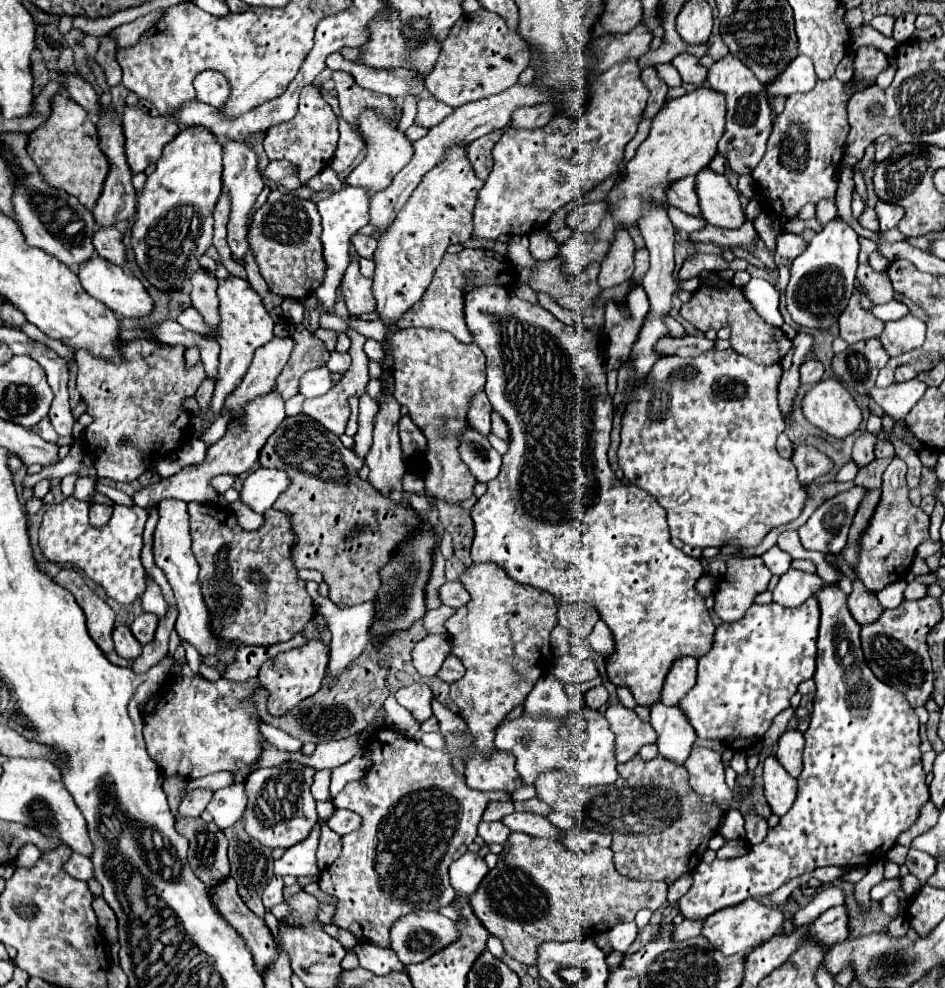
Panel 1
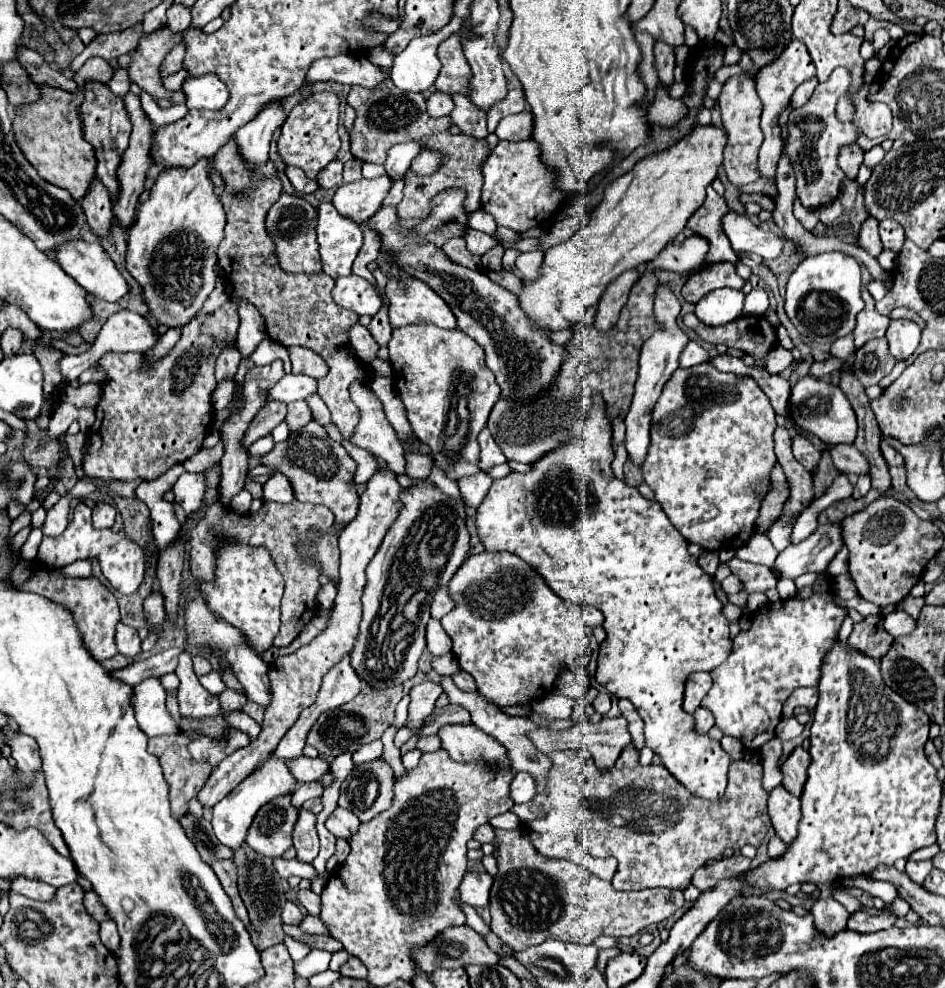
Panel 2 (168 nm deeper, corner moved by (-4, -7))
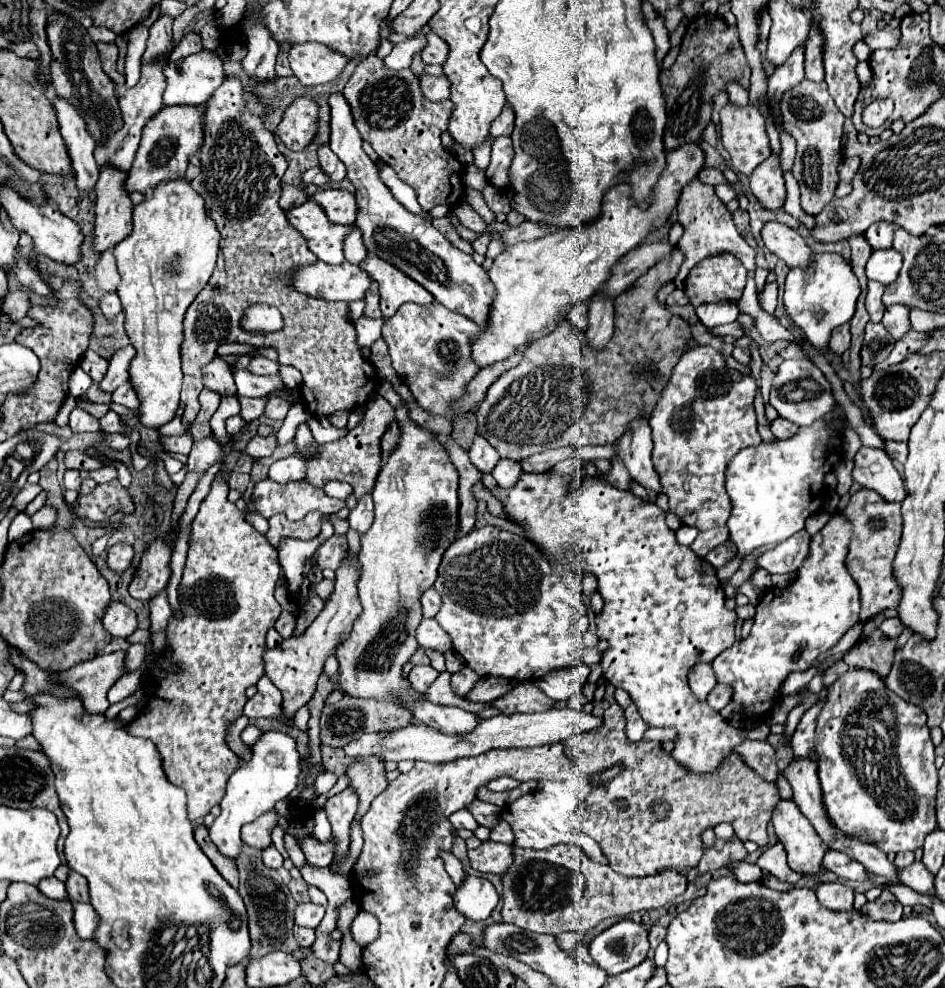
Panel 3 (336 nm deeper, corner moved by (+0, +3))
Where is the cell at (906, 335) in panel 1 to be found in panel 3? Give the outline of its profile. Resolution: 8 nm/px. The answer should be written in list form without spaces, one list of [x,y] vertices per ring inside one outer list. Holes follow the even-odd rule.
[[[892,304],[886,308],[884,318],[882,318],[884,328],[898,340],[910,330],[910,318],[908,318],[908,308],[902,304]]]

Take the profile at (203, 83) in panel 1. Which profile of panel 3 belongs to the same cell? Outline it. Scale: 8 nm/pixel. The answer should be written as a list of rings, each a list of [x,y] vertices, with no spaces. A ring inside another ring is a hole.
[[[202,50],[198,54],[186,56],[178,62],[166,62],[162,72],[166,76],[164,106],[198,106],[198,104],[204,104],[224,80],[222,60],[212,50]]]

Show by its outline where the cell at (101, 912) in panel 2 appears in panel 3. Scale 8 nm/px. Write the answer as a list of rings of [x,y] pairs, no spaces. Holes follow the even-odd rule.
[[[70,872],[66,878],[66,890],[70,894],[70,900],[86,900],[88,902],[88,882],[78,872]]]

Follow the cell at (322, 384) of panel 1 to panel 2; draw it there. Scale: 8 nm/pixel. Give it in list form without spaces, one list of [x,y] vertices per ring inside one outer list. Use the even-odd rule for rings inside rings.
[[[286,374],[274,390],[270,390],[270,400],[280,400],[280,402],[296,402],[296,400],[306,400],[308,396],[316,394],[318,382],[310,376],[296,376],[296,374]]]

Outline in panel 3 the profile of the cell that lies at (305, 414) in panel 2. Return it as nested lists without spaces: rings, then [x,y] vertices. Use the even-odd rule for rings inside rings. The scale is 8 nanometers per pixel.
[[[270,396],[268,402],[266,402],[266,408],[264,408],[264,416],[272,418],[272,420],[284,420],[288,410],[290,410],[290,404],[286,404],[278,396]]]

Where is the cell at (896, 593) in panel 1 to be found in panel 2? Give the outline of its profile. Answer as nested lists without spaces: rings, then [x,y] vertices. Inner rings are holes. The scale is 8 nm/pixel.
[[[894,610],[884,616],[884,628],[892,636],[906,636],[914,630],[914,626],[916,626],[916,620],[902,610]]]

